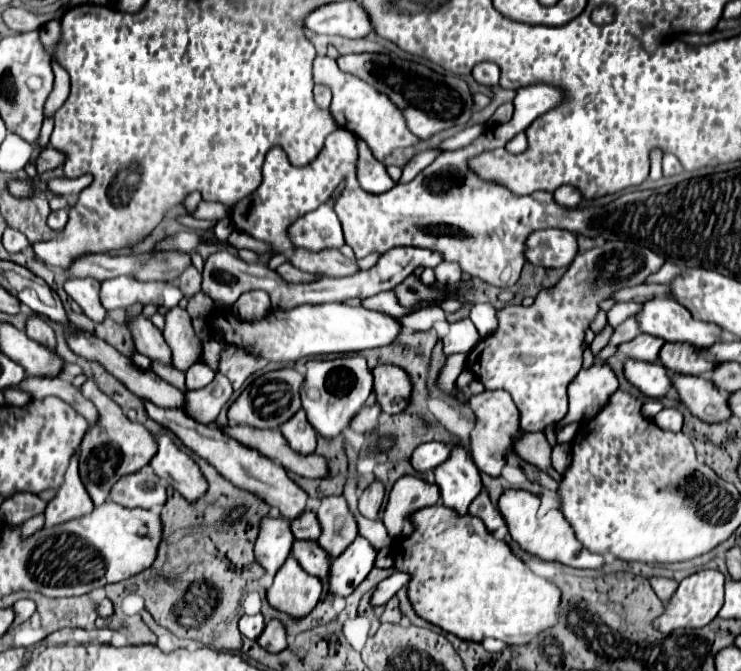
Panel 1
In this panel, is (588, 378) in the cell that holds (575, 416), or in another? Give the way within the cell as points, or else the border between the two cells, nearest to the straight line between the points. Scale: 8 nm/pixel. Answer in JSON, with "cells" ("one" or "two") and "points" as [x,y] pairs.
{"cells":"one","points":[[580,397]]}

